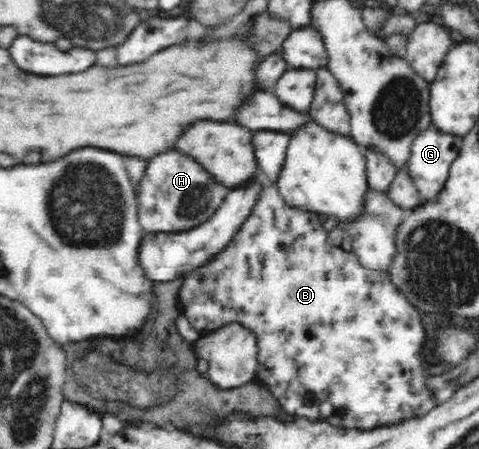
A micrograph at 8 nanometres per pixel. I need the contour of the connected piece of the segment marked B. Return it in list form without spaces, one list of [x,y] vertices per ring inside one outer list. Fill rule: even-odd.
[[[267,182],[260,192],[260,198],[258,198],[254,210],[233,237],[230,244],[212,256],[206,264],[186,272],[184,282],[179,290],[180,309],[182,315],[188,319],[188,323],[194,326],[201,336],[217,331],[218,328],[225,327],[226,324],[239,324],[247,328],[255,336],[257,344],[258,366],[255,369],[253,382],[267,388],[288,415],[300,415],[313,421],[328,420],[330,424],[337,427],[368,430],[397,424],[408,418],[419,416],[423,413],[422,409],[425,406],[429,403],[432,405],[433,401],[437,400],[435,390],[429,382],[430,377],[426,374],[428,364],[430,364],[426,360],[428,336],[426,336],[426,328],[422,326],[422,318],[418,318],[420,314],[390,282],[386,270],[377,271],[364,268],[354,253],[330,245],[327,232],[324,231],[317,213],[296,211],[294,208],[290,208],[280,198],[275,185]],[[324,402],[332,404],[332,414],[328,414],[328,418],[320,412],[320,406]]]

